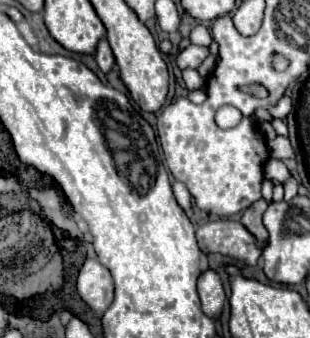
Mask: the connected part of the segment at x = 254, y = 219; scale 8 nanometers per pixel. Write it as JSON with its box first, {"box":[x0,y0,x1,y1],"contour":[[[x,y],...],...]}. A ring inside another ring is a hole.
{"box":[241,200,269,228],"contour":[[[265,200],[255,202],[251,208],[247,208],[247,210],[243,212],[241,224],[243,224],[245,228],[263,228],[261,216],[263,216],[263,212],[265,212],[265,208],[267,208],[267,206],[269,206],[269,204],[267,204]]]}

